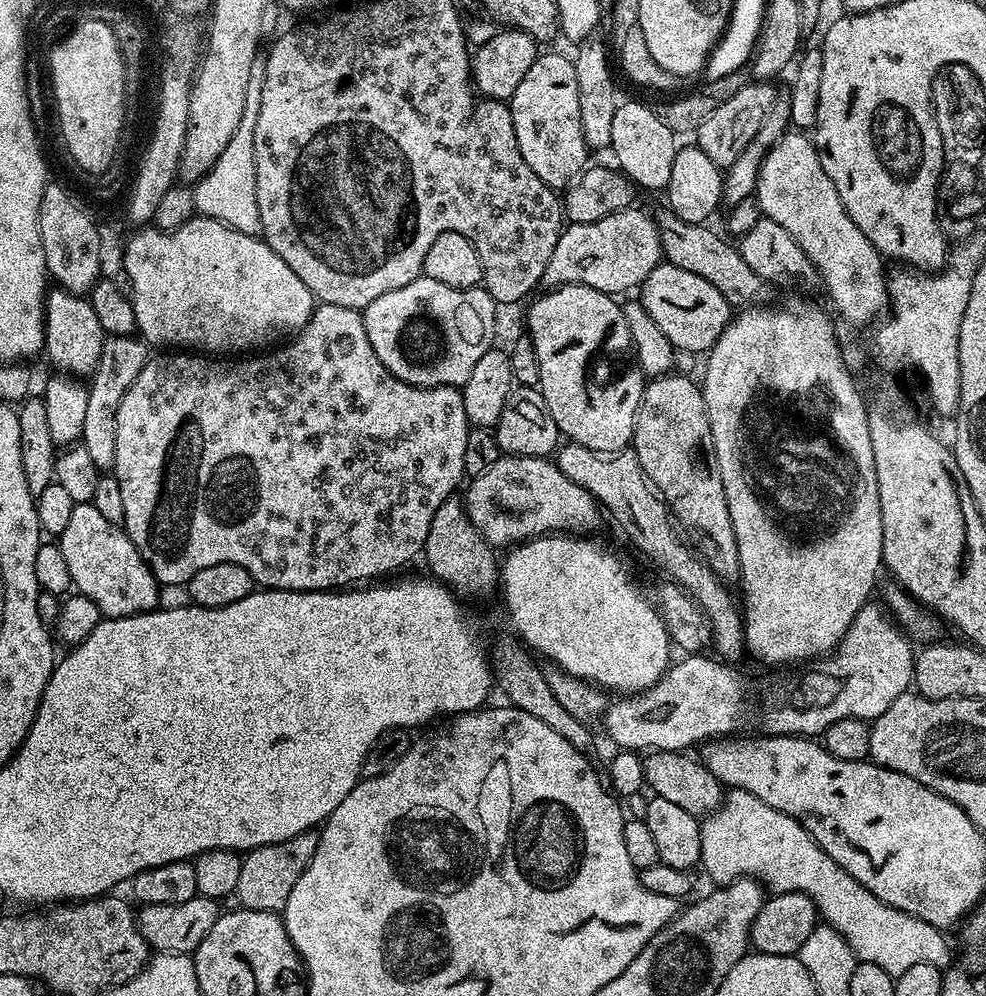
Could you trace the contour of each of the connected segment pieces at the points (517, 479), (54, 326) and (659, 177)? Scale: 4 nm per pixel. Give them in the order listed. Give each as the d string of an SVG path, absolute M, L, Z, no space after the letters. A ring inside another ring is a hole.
M501 455L500 461L486 474L471 477L468 493L462 499L468 510L470 522L484 535L484 539L493 546L515 546L526 540L535 540L538 536L549 534L592 534L600 524L601 505L578 482L570 482L566 474L551 459L543 456Z
M53 287L44 297L43 351L57 364L59 371L77 378L91 377L98 366L106 333L94 314L94 306L83 295Z
M628 100L617 103L616 113L614 114L614 126L610 129L610 152L616 155L615 163L618 165L619 171L623 172L637 189L640 188L660 188L667 189L670 182L670 169L674 166L674 158L678 147L677 133L670 130L670 126L666 126L666 122L662 122L662 118L658 118L658 114L651 107L648 109L646 105L639 104L636 100Z

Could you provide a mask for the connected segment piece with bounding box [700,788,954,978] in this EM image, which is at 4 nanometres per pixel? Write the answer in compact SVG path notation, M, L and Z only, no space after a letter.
M733 788L725 795L721 805L710 816L703 817L702 827L700 830L700 858L706 865L708 863L708 876L713 880L713 885L727 886L736 880L751 878L760 881L769 893L777 892L805 892L814 902L819 919L825 924L831 924L837 928L842 934L842 938L850 946L850 950L856 956L857 961L873 964L874 966L882 966L882 970L886 970L886 974L892 977L906 974L906 970L910 970L910 966L918 966L918 962L926 962L930 966L938 966L941 970L947 970L954 964L952 959L952 948L948 945L948 940L941 929L930 926L930 922L922 922L918 918L914 918L910 914L906 914L902 910L898 910L894 906L890 906L886 902L882 902L882 898L874 898L874 894L870 894L870 890L866 890L866 886L862 886L854 878L850 878L850 874L846 874L846 870L842 870L842 866L838 866L838 862L834 862L834 858L830 858L830 854L826 854L822 850L822 846L818 846L818 842L814 842L811 834L804 829L794 818L790 818L786 814L782 814L778 810L774 810L774 806L766 806L766 802L762 802L762 798L754 798L754 794L750 794L741 788Z

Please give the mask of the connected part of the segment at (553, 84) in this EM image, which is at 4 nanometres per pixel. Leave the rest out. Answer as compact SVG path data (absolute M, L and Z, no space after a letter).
M548 52L536 57L530 70L518 88L514 90L510 107L514 118L514 134L518 138L518 150L526 158L526 166L546 182L553 190L563 190L584 171L589 163L590 149L582 138L582 122L578 115L578 74L575 63L560 52Z

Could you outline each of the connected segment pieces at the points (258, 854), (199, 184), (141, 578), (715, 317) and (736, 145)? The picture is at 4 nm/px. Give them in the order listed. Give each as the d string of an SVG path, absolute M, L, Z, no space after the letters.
M315 831L303 832L286 842L258 846L251 852L243 853L242 874L238 874L238 886L234 893L235 899L240 899L239 907L279 913L290 898L290 890L294 890L294 882L302 878L302 870L306 870L310 858L314 858L319 841Z
M258 58L250 70L250 82L246 82L246 106L242 106L242 122L234 130L234 138L218 154L218 162L201 180L195 181L192 197L196 212L222 222L247 236L259 237L260 215L256 193L256 167L254 166L254 126L258 126L258 109L262 107L264 85L264 60Z
M76 504L62 534L58 537L62 555L66 558L75 591L90 598L98 606L101 617L133 616L150 612L161 603L161 585L157 584L152 567L130 542L123 527L102 518L92 504Z
M667 262L650 270L638 289L638 299L642 306L646 306L646 314L654 318L658 330L662 330L662 334L670 338L673 348L681 352L707 353L716 345L734 315L732 305L718 286L710 286L706 278L698 278L698 274L690 274L690 270L682 270L682 266Z
M749 82L742 90L738 90L738 94L734 94L734 98L719 101L710 118L706 118L706 122L696 128L695 147L700 148L702 154L710 158L710 162L714 162L722 170L727 170L736 161L738 154L746 150L754 134L758 134L766 114L770 114L774 102L778 99L776 86L772 82Z

